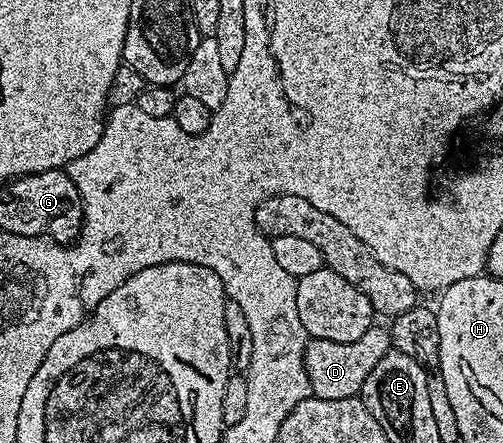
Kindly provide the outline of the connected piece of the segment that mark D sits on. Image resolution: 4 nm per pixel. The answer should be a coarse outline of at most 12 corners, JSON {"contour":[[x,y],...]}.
{"contour":[[372,324],[353,343],[308,340],[303,362],[312,394],[360,396],[369,371],[392,352]]}

